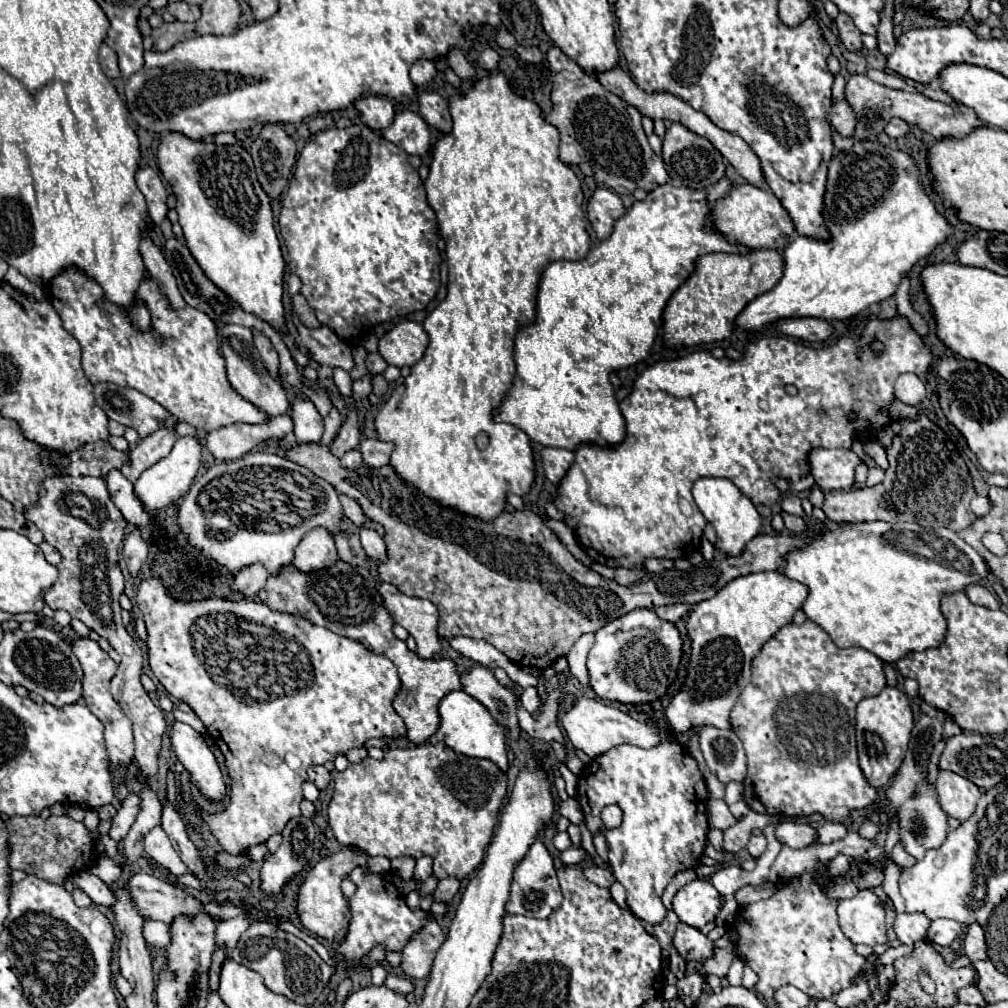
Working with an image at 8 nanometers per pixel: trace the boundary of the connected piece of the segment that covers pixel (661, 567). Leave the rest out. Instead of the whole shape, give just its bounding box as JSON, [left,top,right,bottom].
[643,557,673,573]

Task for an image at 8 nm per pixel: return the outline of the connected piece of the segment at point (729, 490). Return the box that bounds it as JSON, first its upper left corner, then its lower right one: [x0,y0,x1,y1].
[693,477,761,555]

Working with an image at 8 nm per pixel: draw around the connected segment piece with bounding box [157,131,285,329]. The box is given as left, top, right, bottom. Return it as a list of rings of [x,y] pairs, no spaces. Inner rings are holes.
[[[173,131],[159,143],[157,165],[177,199],[187,247],[205,275],[245,311],[281,329],[285,261],[273,229],[271,199],[257,183],[251,155],[241,145],[193,141]]]

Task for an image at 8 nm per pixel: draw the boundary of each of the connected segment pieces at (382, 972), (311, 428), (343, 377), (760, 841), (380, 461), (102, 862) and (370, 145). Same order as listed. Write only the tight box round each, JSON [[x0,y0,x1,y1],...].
[[371,964,388,985],[291,397,323,443],[333,368,353,397],[747,835,767,859],[359,439,393,469],[91,858,122,883],[279,125,441,343]]

